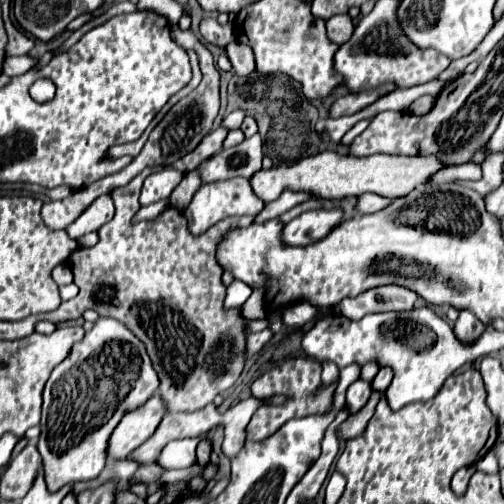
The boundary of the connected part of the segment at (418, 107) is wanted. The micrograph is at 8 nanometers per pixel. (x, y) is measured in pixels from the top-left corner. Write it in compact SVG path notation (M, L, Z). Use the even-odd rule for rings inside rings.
M422 95L410 105L412 115L426 115L434 107L434 97L432 95Z

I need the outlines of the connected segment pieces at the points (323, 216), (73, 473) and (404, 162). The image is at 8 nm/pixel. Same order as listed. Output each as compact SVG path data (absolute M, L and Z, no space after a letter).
M320 209L320 211L306 211L292 219L284 227L284 243L288 245L308 245L318 241L320 237L328 235L334 225L342 221L340 209Z
M100 317L84 335L84 339L74 343L70 355L54 367L44 387L40 421L42 433L38 441L44 474L39 470L35 481L45 483L46 475L48 489L58 491L70 481L95 479L89 483L72 482L80 492L96 489L113 479L127 482L137 471L138 464L127 457L124 460L108 461L104 468L108 437L128 411L144 405L156 393L158 385L160 381L146 355L144 343L124 323L112 317Z
M322 151L312 157L298 161L296 165L278 165L272 169L260 169L256 177L250 179L254 193L264 201L272 201L280 197L286 189L312 193L318 199L344 199L348 195L362 193L378 193L382 197L402 197L410 193L416 185L426 183L428 177L438 171L442 163L438 157L392 157L392 155L368 155L368 157L352 157L340 155L336 151Z

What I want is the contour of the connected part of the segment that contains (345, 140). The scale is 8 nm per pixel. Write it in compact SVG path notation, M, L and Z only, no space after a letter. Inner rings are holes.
M372 118L370 119L363 119L359 121L354 127L352 127L342 138L342 145L344 147L348 147L350 143L360 134L362 131L368 127L369 122L371 121Z

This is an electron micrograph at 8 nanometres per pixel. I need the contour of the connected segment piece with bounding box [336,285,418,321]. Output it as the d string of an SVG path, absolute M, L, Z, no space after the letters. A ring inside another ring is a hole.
M384 285L376 289L368 289L358 297L344 299L336 307L344 317L352 321L360 321L368 313L384 313L384 311L408 311L414 307L418 295L400 285Z

